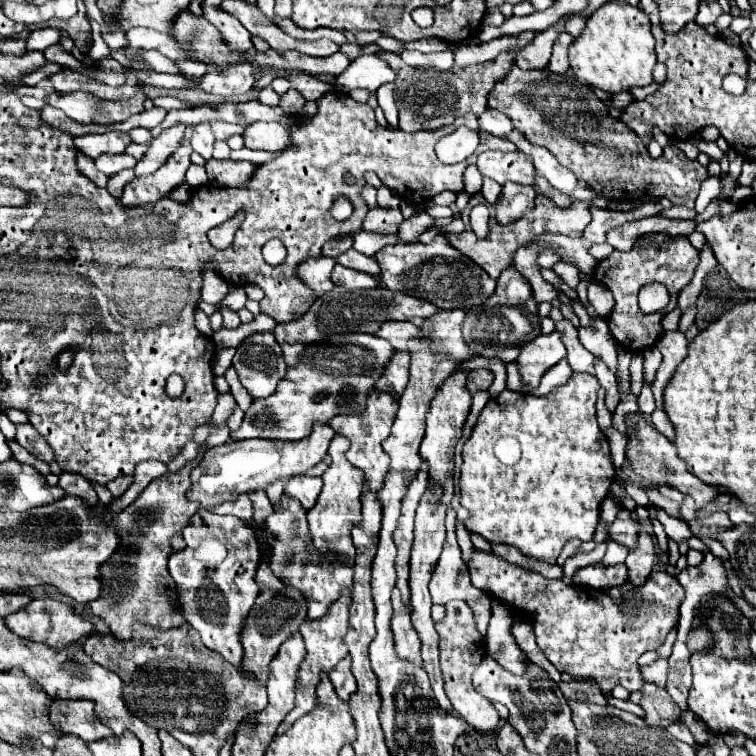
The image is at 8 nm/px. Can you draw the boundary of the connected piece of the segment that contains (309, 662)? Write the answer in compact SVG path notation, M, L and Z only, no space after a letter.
M341 593L341 597L329 607L329 613L325 617L319 619L305 619L301 623L301 635L305 639L305 647L307 647L307 655L299 665L299 673L297 673L297 689L295 689L295 707L293 711L285 717L285 721L281 723L281 727L277 729L279 733L283 733L285 729L289 729L293 725L295 719L299 719L301 715L309 713L315 705L317 705L317 695L315 695L315 687L319 683L319 673L325 671L329 673L337 661L341 661L347 655L343 637L347 633L347 625L349 625L349 603L351 603L351 593Z

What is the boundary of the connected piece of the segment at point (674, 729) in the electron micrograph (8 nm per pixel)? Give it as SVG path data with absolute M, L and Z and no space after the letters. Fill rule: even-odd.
M673 723L673 725L669 725L669 729L667 729L675 739L679 739L679 741L683 741L683 743L689 743L691 747L695 747L697 745L697 741L693 739L693 735L691 735L691 731L687 729L687 725L683 725L683 723Z

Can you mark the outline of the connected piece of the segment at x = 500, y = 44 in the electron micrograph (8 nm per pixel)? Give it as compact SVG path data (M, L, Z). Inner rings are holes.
M525 31L525 33L519 33L515 37L499 37L499 39L493 39L489 43L465 43L465 45L459 45L457 51L455 51L455 69L465 69L469 65L475 65L475 63L485 63L485 61L491 61L495 59L501 51L509 51L509 49L521 49L525 45L529 45L533 41L535 33L531 31Z

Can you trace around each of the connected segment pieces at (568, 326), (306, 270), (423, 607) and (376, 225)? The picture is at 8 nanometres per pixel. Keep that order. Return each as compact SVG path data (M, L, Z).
M559 321L555 325L557 333L561 333L561 341L567 349L567 361L571 365L571 369L575 373L581 373L581 371L587 371L591 373L594 371L595 357L581 345L579 337L577 337L577 329L573 327L571 321Z
M317 257L317 259L305 261L297 267L297 277L301 277L301 281L305 281L305 285L309 285L309 289L313 289L316 298L319 298L333 287L329 277L335 263L337 261L333 257Z
M427 489L425 495L419 501L417 513L415 513L415 543L411 549L411 579L409 579L409 587L411 587L411 621L413 627L419 633L419 639L423 643L423 647L439 647L439 635L433 627L433 619L431 619L431 595L429 595L429 581L433 575L433 569L439 561L441 555L441 547L445 543L445 505L433 505L433 489Z
M375 207L369 209L369 213L365 215L367 219L363 221L363 229L371 231L371 233L383 233L383 235L391 235L397 233L397 225L403 221L401 209L385 209L385 207Z

